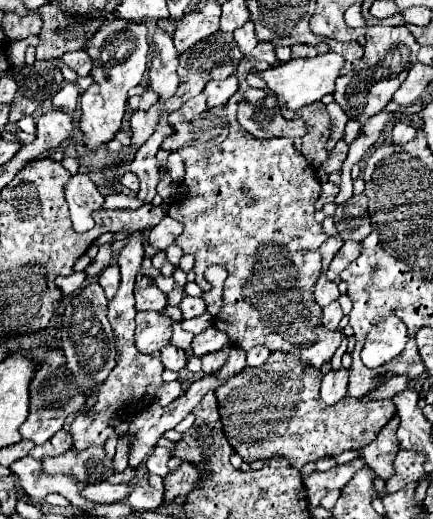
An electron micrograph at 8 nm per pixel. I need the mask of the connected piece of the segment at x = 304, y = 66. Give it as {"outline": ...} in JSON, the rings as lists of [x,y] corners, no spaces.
{"outline":[[[328,52],[324,56],[316,56],[312,60],[288,60],[276,66],[270,66],[264,72],[258,72],[258,76],[266,82],[268,90],[272,90],[276,94],[276,98],[280,102],[286,104],[288,110],[298,110],[306,104],[312,104],[316,100],[320,100],[324,94],[332,94],[334,92],[334,80],[340,76],[340,68],[344,64],[344,58],[340,54]]]}

